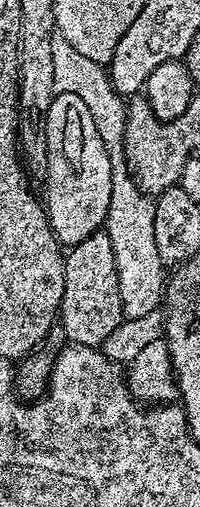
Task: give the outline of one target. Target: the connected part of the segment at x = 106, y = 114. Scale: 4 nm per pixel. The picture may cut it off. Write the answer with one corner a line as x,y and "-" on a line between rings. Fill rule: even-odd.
58,32
53,38
52,57
55,93
76,94
81,99
88,107
89,114
96,123
97,134
100,135
109,154
113,190
110,191
109,214
106,216
104,229
110,235
113,245
124,319
143,318
158,311
162,303
165,294
165,265
157,254
154,237
154,201
135,184
124,158
126,103
112,86
108,69
78,53

